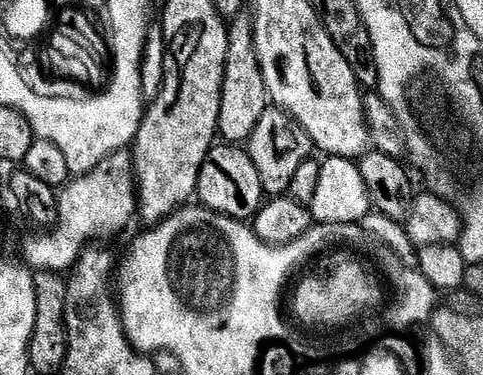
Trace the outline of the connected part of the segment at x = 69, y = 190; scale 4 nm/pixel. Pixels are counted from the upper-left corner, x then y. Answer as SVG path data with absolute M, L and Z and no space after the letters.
M129 150L117 151L112 157L105 159L99 167L92 169L87 175L77 176L61 189L58 197L58 224L52 229L38 233L42 235L30 235L27 239L25 237L21 240L21 253L25 266L38 273L44 271L66 273L69 267L77 268L83 262L82 254L93 239L106 239L109 235L120 234L125 227L132 226L134 218L139 215L137 161Z

